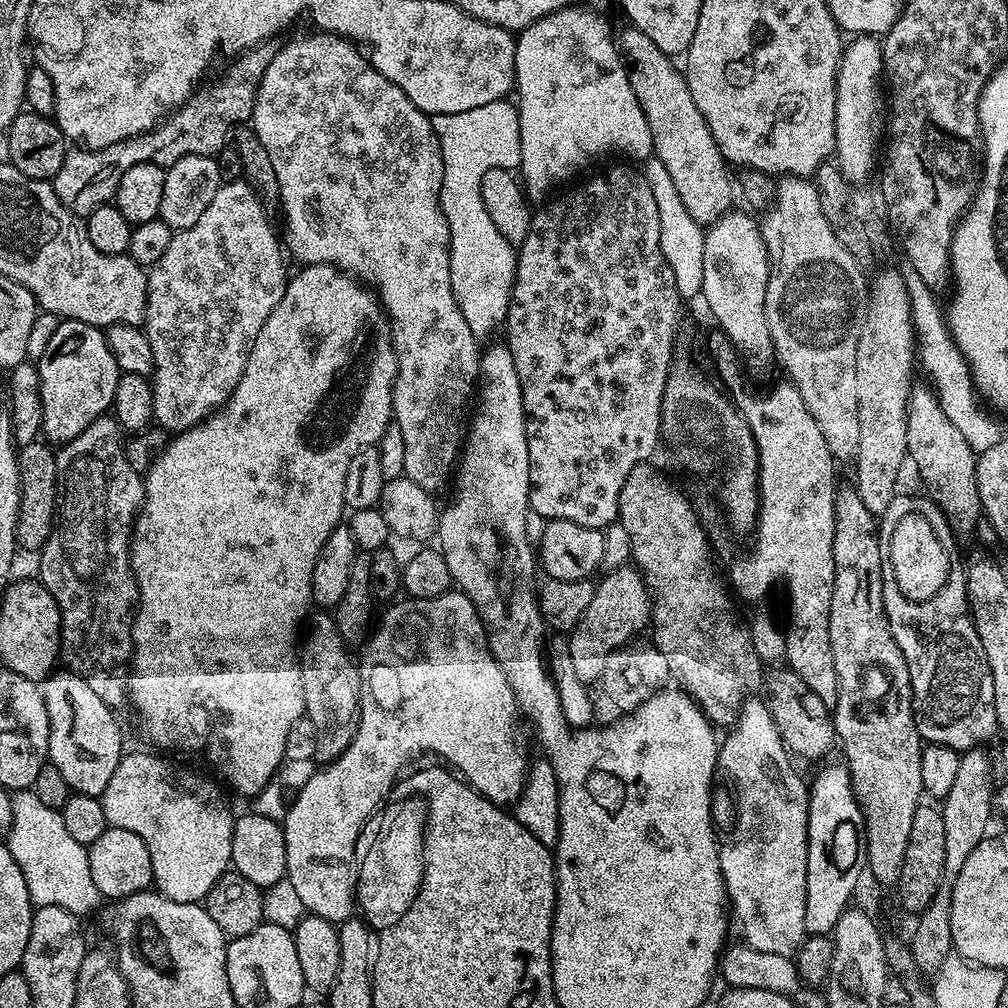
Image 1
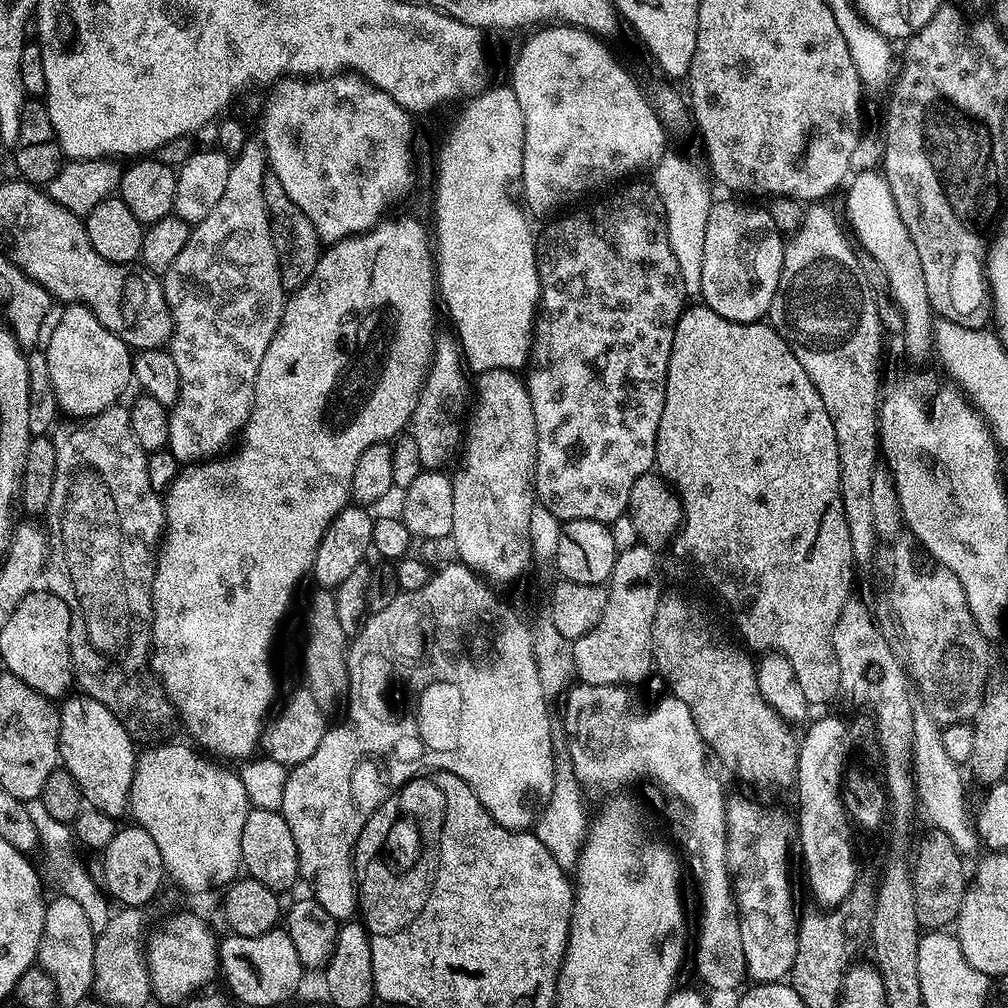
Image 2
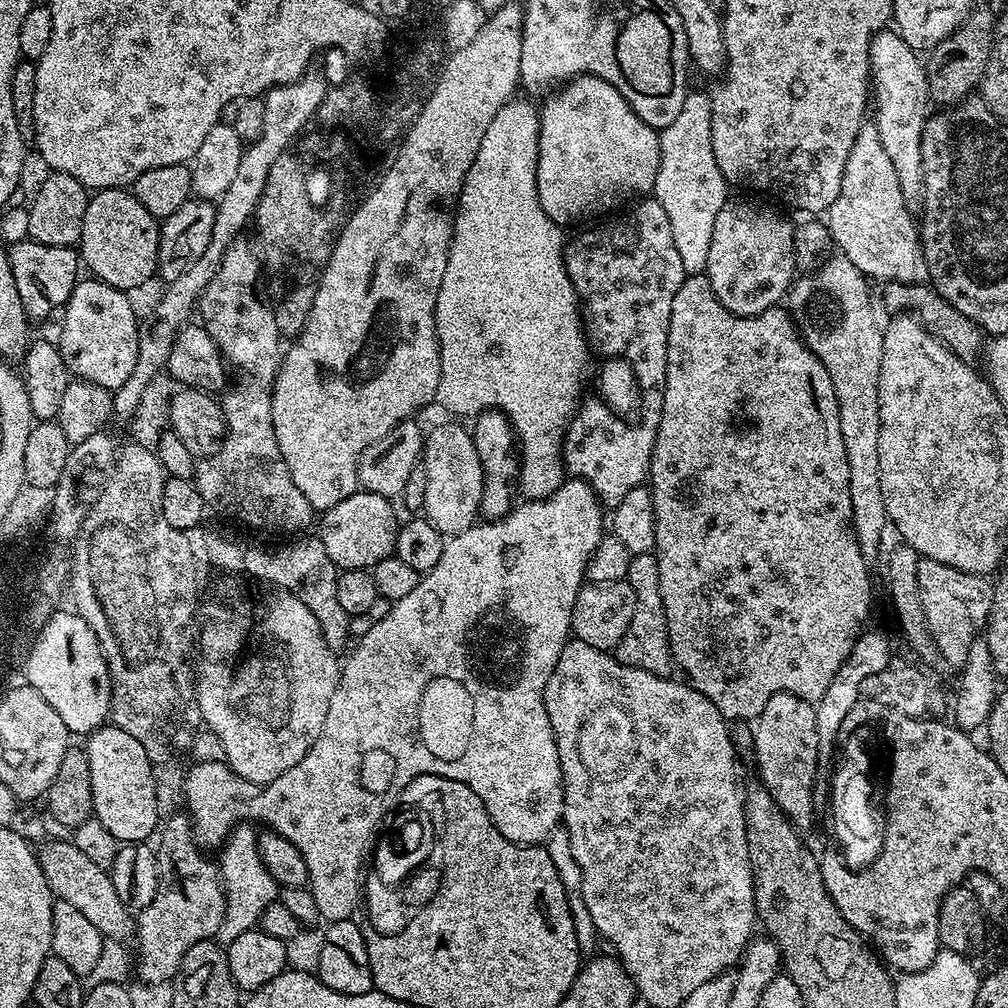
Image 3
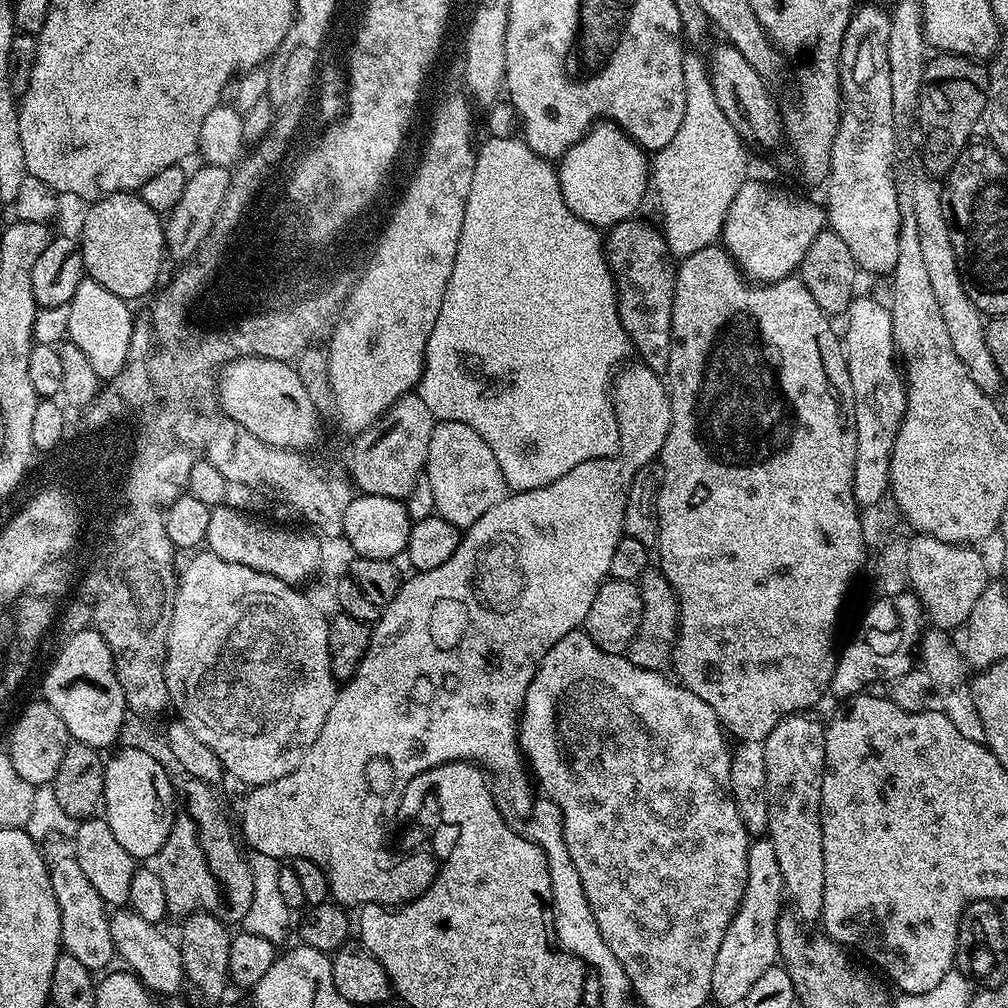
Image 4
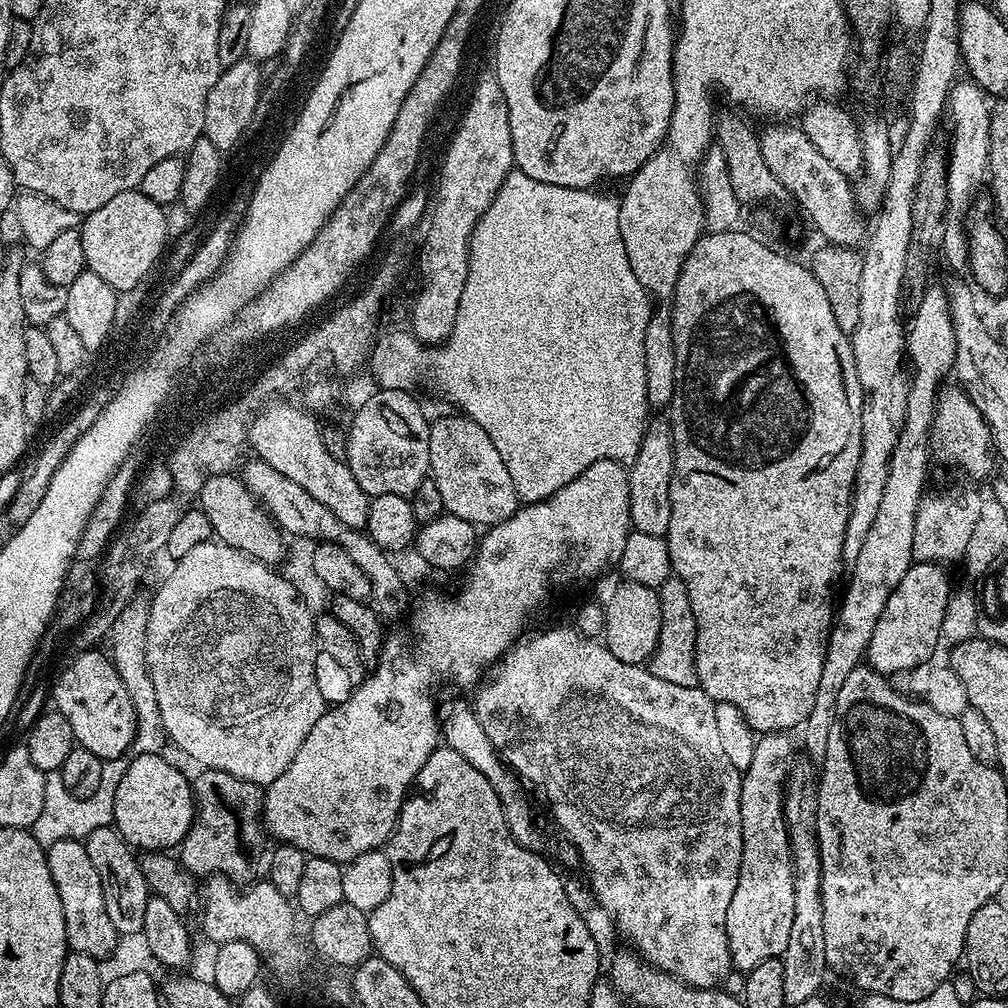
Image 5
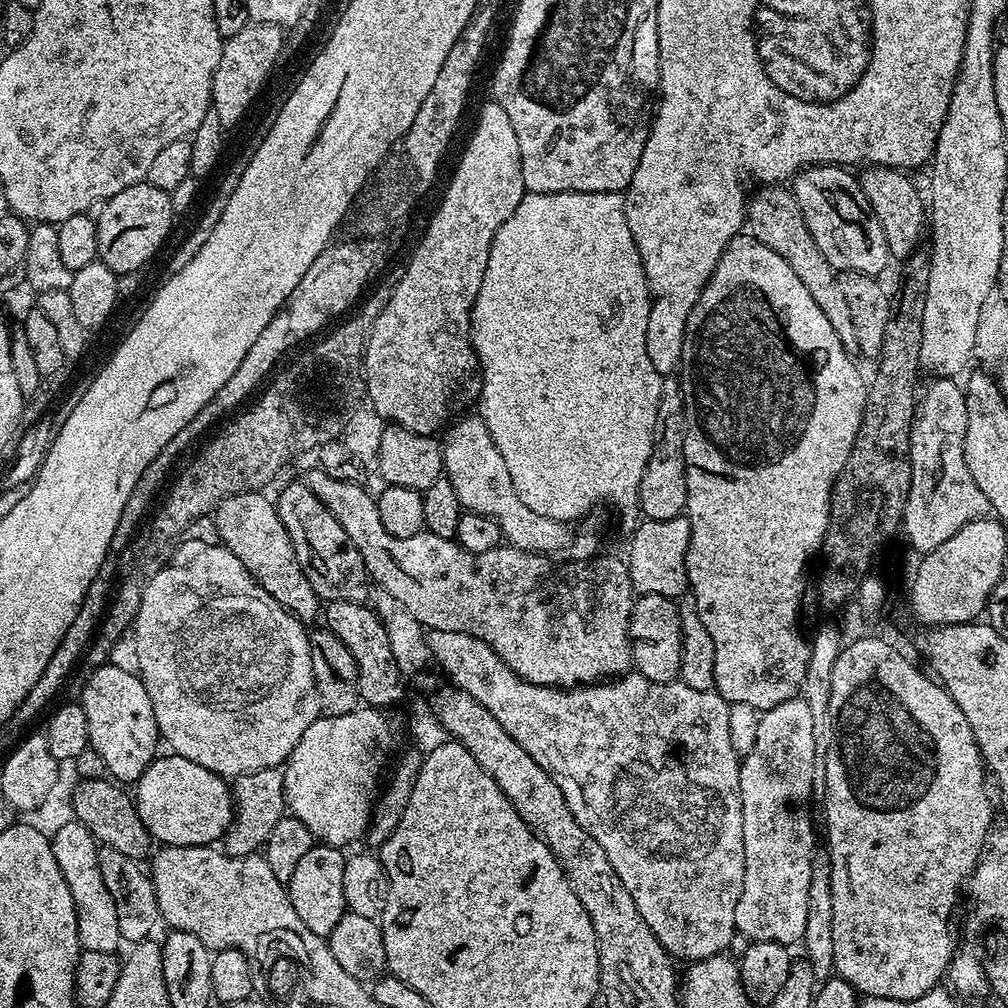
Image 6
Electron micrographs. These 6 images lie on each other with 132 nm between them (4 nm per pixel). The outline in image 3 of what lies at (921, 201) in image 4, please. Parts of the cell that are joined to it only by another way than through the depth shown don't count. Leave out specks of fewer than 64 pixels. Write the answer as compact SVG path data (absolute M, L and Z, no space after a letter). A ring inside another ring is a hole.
M881 30L868 46L870 92L874 97L874 123L882 147L898 174L904 201L916 206L924 199L924 171L922 170L922 130L930 115L928 74L921 57L895 30ZM889 31L889 32L888 32Z

